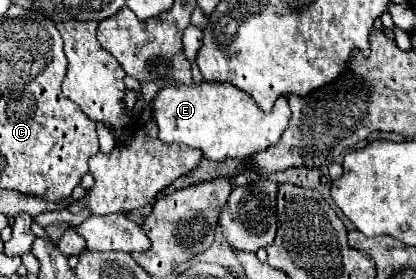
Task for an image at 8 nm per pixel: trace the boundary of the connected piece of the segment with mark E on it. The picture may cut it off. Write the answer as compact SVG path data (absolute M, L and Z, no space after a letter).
M192 83L164 87L152 99L154 119L158 123L158 137L164 143L182 143L192 149L200 149L202 157L222 159L244 159L252 153L266 151L278 143L280 135L288 127L290 109L286 97L280 97L270 113L264 113L252 97L234 85L224 83Z

